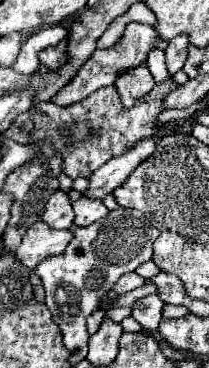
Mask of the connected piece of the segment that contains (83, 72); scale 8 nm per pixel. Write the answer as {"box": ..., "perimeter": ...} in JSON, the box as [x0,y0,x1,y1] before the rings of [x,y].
{"box":[53,22,159,106],"perimeter":[[[131,22],[127,24],[125,28],[125,34],[123,38],[111,46],[111,48],[105,48],[105,50],[95,50],[93,56],[81,66],[81,70],[73,76],[73,80],[63,86],[57,96],[53,98],[55,104],[59,106],[69,106],[69,104],[75,104],[75,102],[81,102],[83,98],[87,98],[89,94],[93,94],[95,90],[103,88],[103,86],[109,86],[109,84],[115,84],[117,78],[129,70],[129,68],[137,68],[141,64],[147,62],[147,54],[155,48],[155,42],[159,40],[159,34],[149,26],[149,24],[139,24],[139,22]]]}

